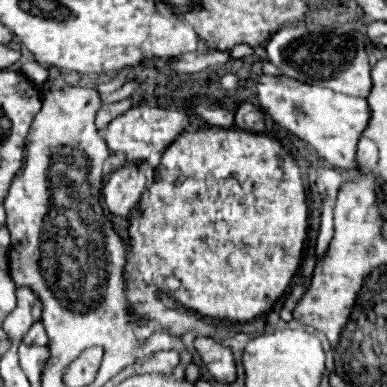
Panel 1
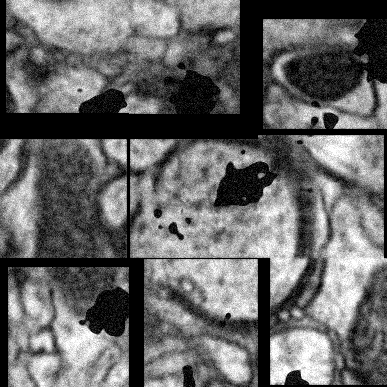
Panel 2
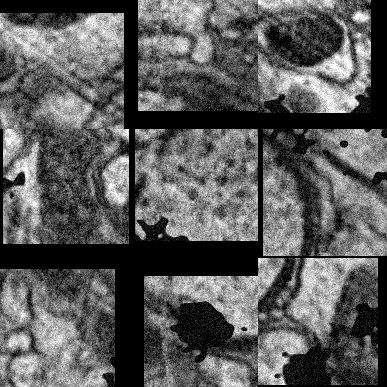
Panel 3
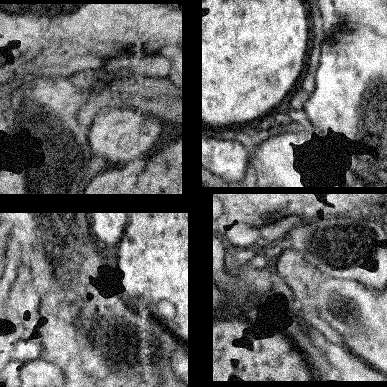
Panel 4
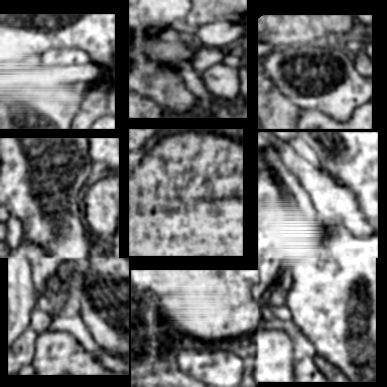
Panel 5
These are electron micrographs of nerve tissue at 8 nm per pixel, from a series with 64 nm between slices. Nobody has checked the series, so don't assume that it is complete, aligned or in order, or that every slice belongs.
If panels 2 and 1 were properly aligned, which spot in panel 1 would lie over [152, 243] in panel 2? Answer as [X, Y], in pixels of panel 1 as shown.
[151, 234]

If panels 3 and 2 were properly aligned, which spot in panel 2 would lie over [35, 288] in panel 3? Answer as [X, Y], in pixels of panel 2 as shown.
[57, 287]

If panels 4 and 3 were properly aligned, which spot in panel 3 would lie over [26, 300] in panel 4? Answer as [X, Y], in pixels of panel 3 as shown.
[17, 291]

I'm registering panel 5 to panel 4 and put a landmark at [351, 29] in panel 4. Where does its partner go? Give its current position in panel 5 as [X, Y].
[333, 232]

